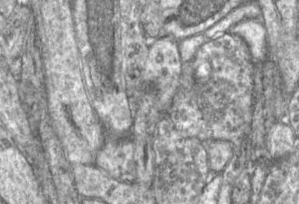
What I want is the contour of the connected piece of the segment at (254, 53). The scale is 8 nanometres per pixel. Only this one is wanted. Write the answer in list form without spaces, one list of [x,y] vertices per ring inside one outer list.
[[[242,20],[232,26],[228,32],[232,35],[240,36],[246,42],[254,64],[262,63],[266,59],[267,33],[261,20]]]

